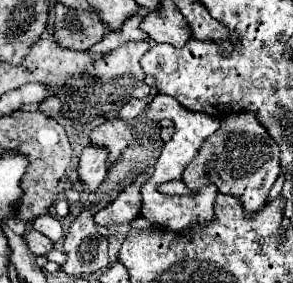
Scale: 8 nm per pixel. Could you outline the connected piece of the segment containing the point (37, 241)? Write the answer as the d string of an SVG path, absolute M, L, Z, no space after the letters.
M36 230L26 232L26 234L24 234L24 240L26 240L26 244L28 244L28 248L30 248L30 252L32 252L34 256L46 256L46 254L52 250L50 238L38 234Z

